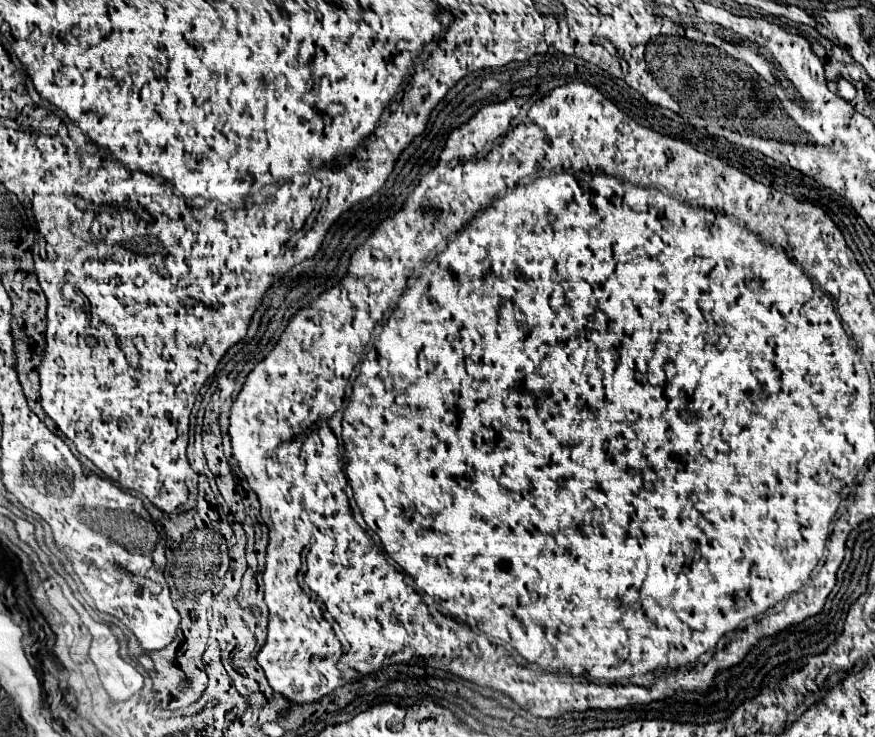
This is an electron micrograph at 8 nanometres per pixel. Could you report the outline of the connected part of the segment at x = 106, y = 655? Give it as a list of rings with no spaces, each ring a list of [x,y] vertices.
[[[74,601],[72,603],[82,621],[88,625],[90,633],[92,633],[92,647],[90,647],[90,659],[94,661],[100,681],[104,685],[104,689],[110,693],[110,697],[114,701],[124,701],[130,699],[132,695],[140,693],[144,687],[144,677],[120,657],[120,641],[114,635],[112,627],[108,623],[100,623],[94,621],[88,611]]]

